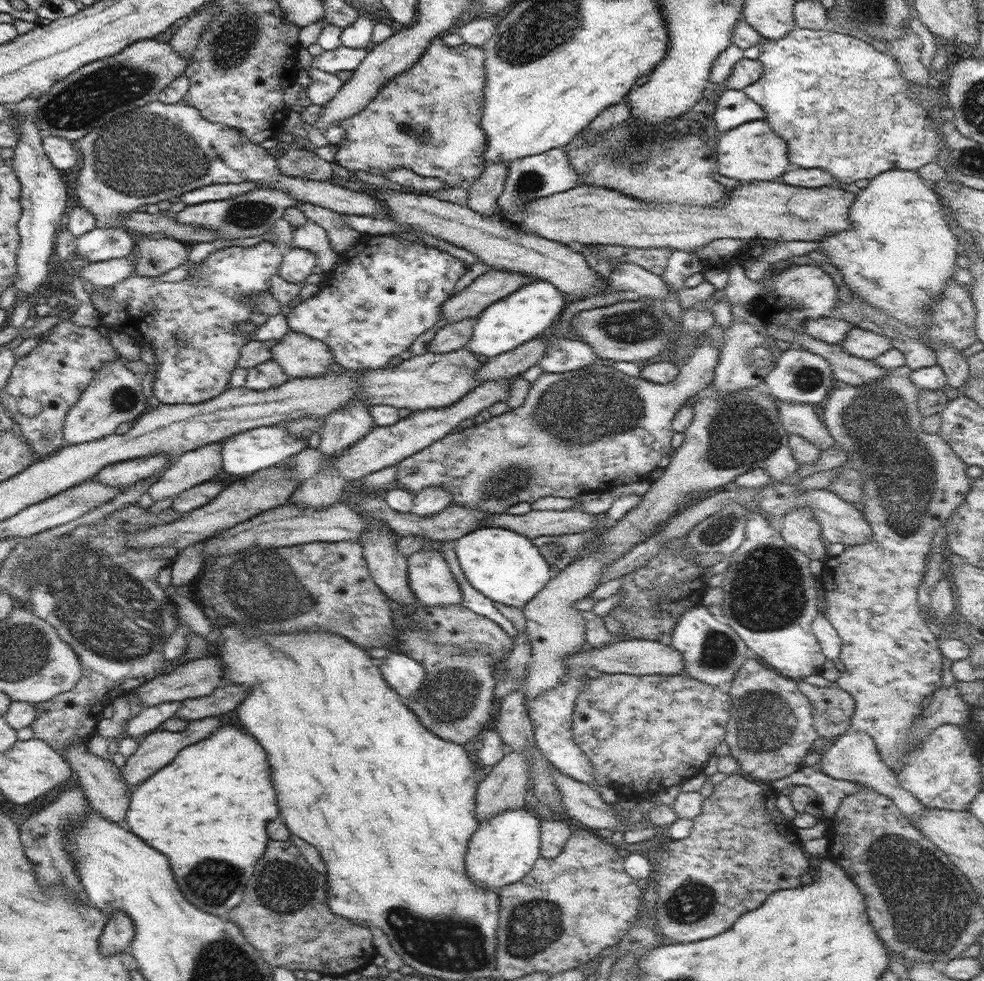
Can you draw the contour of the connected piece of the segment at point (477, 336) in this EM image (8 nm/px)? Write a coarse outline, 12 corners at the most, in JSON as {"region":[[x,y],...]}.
{"region":[[536,279],[486,307],[468,348],[492,358],[551,331],[564,296]]}

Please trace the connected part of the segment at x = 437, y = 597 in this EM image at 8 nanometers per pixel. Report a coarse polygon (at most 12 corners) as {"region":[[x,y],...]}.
{"region":[[438,549],[407,558],[420,606],[458,605],[458,579]]}

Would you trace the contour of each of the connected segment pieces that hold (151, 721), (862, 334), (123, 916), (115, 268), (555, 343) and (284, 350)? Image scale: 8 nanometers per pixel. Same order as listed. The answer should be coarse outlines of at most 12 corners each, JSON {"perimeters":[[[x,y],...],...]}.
{"perimeters":[[[182,701],[144,707],[120,738],[140,739],[175,717]],[[851,327],[840,345],[852,356],[878,358],[893,347],[886,335]],[[124,911],[108,916],[100,938],[106,957],[129,951],[135,928]],[[124,257],[84,266],[77,276],[88,287],[113,287],[134,272]],[[552,338],[538,364],[556,374],[588,368],[600,356],[580,339]],[[288,330],[271,358],[292,378],[320,378],[334,353]]]}

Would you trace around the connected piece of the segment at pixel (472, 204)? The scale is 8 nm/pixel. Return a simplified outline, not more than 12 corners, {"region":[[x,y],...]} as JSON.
{"region":[[488,163],[468,188],[470,210],[493,216],[508,163]]}

